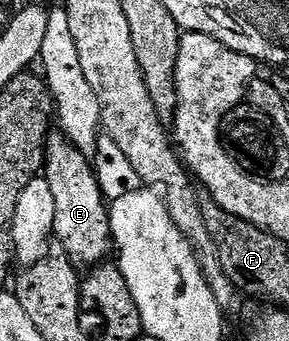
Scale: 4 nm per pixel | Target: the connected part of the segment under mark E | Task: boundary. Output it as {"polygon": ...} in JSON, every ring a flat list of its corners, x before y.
{"polygon":[[64,135,50,136,45,146,43,176,51,183,51,195,55,195,53,237,56,244,65,248,65,254,78,267,104,262,115,246,109,226,109,205,101,193,90,158,81,154]]}

